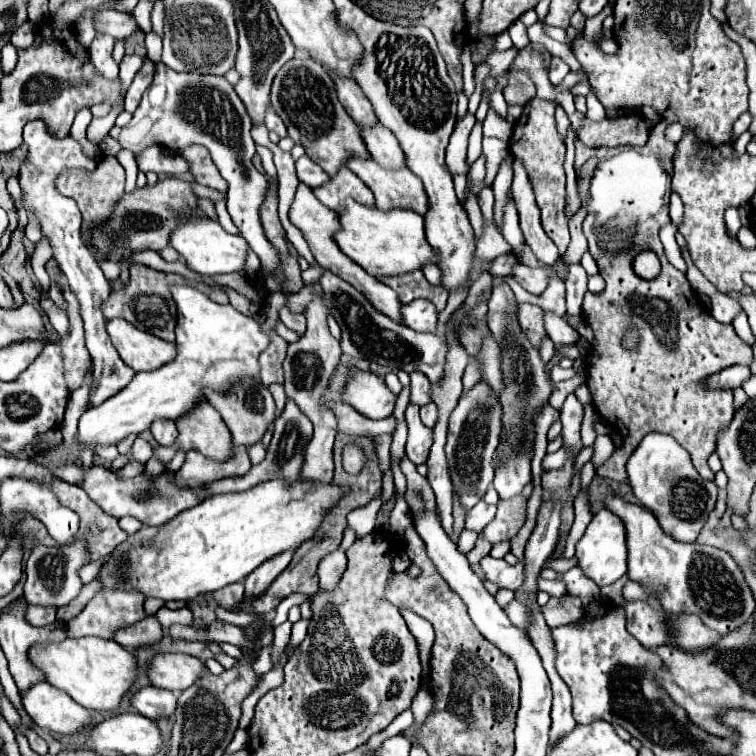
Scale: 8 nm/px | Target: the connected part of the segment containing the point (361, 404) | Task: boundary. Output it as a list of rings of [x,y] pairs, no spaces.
[[[350,366],[348,380],[342,392],[342,402],[350,404],[356,412],[370,420],[380,420],[392,414],[396,396],[376,374]]]

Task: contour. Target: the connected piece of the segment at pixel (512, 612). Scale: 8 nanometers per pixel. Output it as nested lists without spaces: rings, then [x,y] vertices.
[[[512,600],[504,610],[506,610],[506,614],[508,614],[508,618],[512,620],[512,624],[514,624],[514,626],[518,626],[518,628],[522,628],[522,630],[526,630],[526,614],[528,614],[528,610],[526,610],[520,602]]]

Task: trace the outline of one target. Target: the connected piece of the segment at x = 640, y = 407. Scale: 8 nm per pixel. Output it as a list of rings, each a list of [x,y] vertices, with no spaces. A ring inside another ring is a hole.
[[[578,138],[574,140],[574,144],[576,144],[576,160],[574,160],[574,170],[576,170],[576,174],[580,174],[582,164],[584,164],[590,156],[596,156],[600,162],[604,162],[604,160],[608,160],[608,158],[612,156],[612,168],[596,168],[596,172],[594,172],[594,176],[592,176],[592,180],[590,180],[588,198],[584,200],[584,202],[586,202],[586,218],[584,218],[584,224],[582,224],[584,236],[586,236],[586,240],[588,240],[590,254],[594,256],[596,264],[598,264],[598,268],[600,268],[600,276],[602,276],[604,282],[606,282],[606,288],[604,288],[600,294],[590,294],[590,292],[588,292],[588,294],[584,296],[584,304],[582,304],[582,316],[584,316],[586,324],[594,330],[594,340],[596,340],[596,346],[592,348],[590,358],[586,358],[586,372],[588,372],[588,382],[586,382],[586,384],[588,384],[590,392],[594,392],[594,396],[592,396],[594,400],[592,400],[592,402],[594,402],[598,414],[600,414],[610,426],[614,426],[614,428],[622,434],[622,438],[624,438],[622,446],[620,446],[618,450],[614,450],[612,456],[608,458],[608,462],[604,462],[604,464],[598,468],[598,476],[610,478],[610,480],[616,480],[616,482],[626,482],[626,468],[624,468],[624,466],[626,466],[630,454],[636,450],[636,446],[642,442],[642,438],[644,438],[646,434],[650,434],[650,432],[662,432],[662,434],[670,434],[682,448],[688,450],[688,454],[692,456],[694,468],[698,470],[698,474],[700,474],[704,480],[714,480],[714,474],[712,474],[712,470],[710,470],[710,466],[708,466],[708,458],[710,458],[710,454],[716,450],[716,434],[718,434],[720,426],[726,426],[726,422],[732,420],[732,414],[734,414],[736,408],[734,408],[734,396],[732,396],[730,390],[712,390],[712,388],[706,386],[706,380],[708,380],[712,374],[718,374],[718,372],[722,372],[724,368],[728,368],[728,366],[732,366],[732,364],[750,364],[750,362],[752,362],[752,350],[750,350],[750,346],[734,332],[732,324],[720,324],[720,322],[716,322],[716,320],[704,310],[704,304],[698,302],[698,298],[696,298],[692,286],[690,286],[688,280],[686,280],[686,274],[682,274],[680,270],[676,270],[676,268],[668,262],[668,258],[664,256],[662,242],[660,242],[660,238],[658,238],[658,230],[660,230],[660,226],[664,226],[664,224],[670,220],[670,216],[668,216],[670,176],[668,176],[666,170],[660,166],[660,162],[658,162],[654,150],[652,150],[650,146],[644,146],[644,148],[628,148],[628,150],[614,150],[614,148],[612,148],[612,152],[610,152],[610,150],[598,150],[598,148],[592,150],[592,148],[584,146]],[[642,250],[654,250],[654,252],[660,256],[660,262],[662,262],[660,280],[642,280],[640,276],[634,274],[634,270],[632,270],[632,260],[634,260],[636,254],[640,254]],[[652,322],[660,322],[660,328],[656,328]],[[628,326],[636,326],[638,332],[640,332],[640,338],[642,338],[642,340],[640,340],[638,350],[624,350],[624,348],[620,346],[620,340],[622,340],[624,330],[626,330]]]

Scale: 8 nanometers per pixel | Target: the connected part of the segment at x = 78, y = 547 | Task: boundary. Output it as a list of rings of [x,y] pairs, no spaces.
[[[74,542],[68,546],[42,546],[34,544],[30,558],[26,562],[26,586],[24,586],[24,600],[30,606],[44,606],[44,608],[62,608],[70,600],[74,600],[80,594],[82,582],[78,578],[78,570],[88,564],[88,550],[84,548],[84,542]]]

